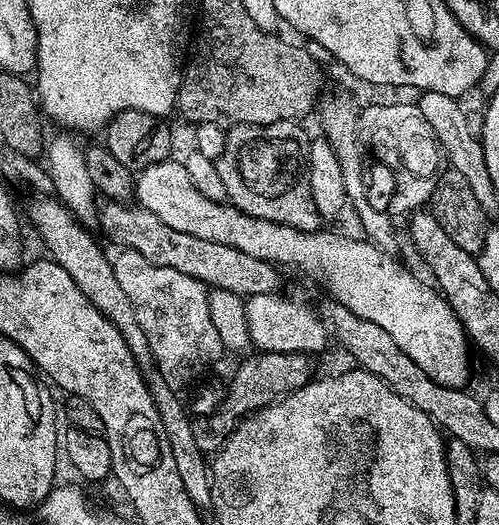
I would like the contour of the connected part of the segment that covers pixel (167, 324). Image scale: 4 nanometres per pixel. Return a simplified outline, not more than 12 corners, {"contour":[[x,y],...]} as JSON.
{"contour":[[119,249],[117,283],[163,382],[225,353],[203,282]]}

